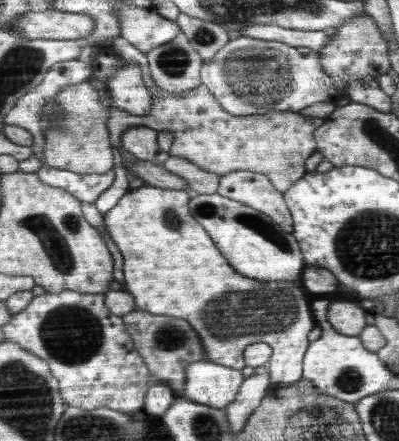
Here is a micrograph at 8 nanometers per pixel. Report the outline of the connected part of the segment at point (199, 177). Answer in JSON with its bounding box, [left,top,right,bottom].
[161,155,221,194]

